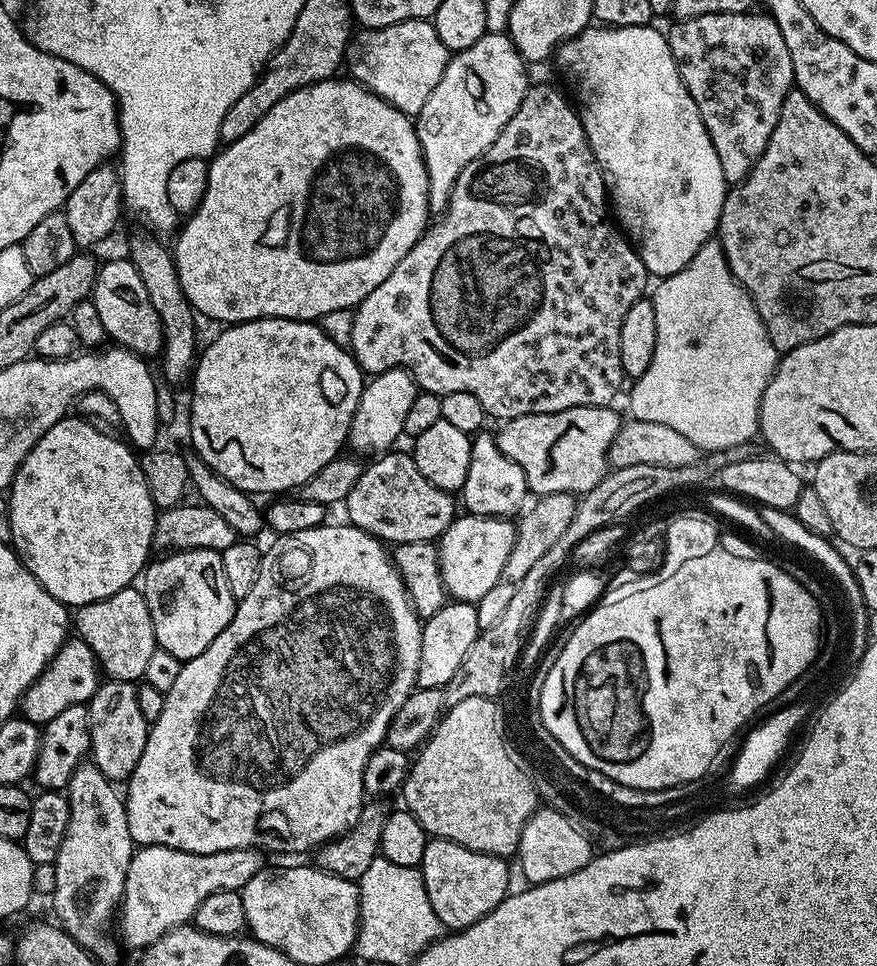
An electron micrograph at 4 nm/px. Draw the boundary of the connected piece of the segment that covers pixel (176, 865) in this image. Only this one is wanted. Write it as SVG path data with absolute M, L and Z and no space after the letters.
M153 844L137 847L132 853L130 870L126 870L124 899L120 901L118 909L118 936L123 947L143 950L162 938L162 934L185 927L195 917L202 901L210 898L210 894L218 894L218 890L243 890L254 874L264 871L264 859L265 853L258 848L194 854Z

